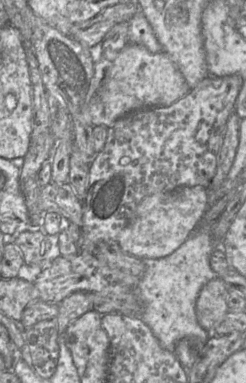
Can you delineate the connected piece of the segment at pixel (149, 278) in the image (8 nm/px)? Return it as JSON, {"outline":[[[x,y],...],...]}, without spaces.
{"outline":[[[196,228],[171,254],[161,258],[142,259],[145,270],[136,286],[141,304],[139,316],[160,345],[172,353],[177,342],[183,338],[197,337],[206,342],[212,334],[198,324],[195,304],[201,288],[216,276],[210,267],[209,258],[217,246],[220,246],[220,242],[213,238],[208,228]]]}

